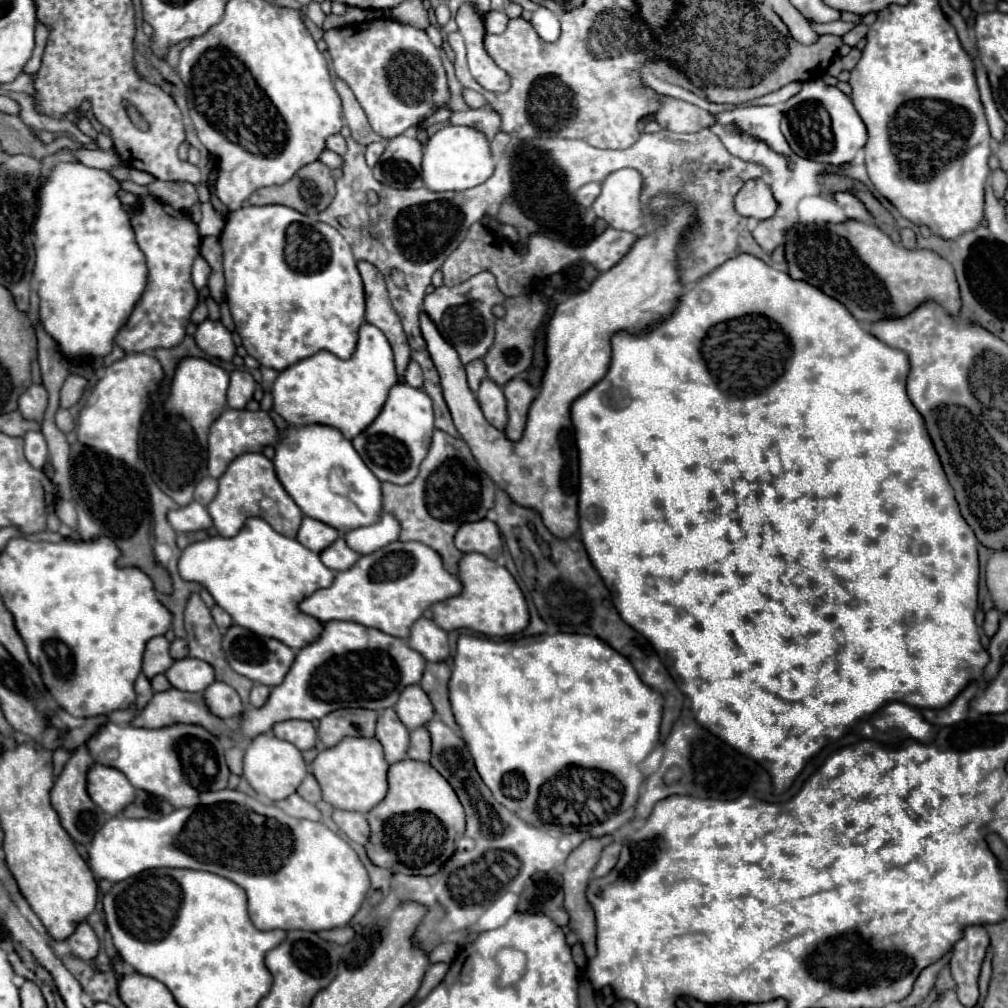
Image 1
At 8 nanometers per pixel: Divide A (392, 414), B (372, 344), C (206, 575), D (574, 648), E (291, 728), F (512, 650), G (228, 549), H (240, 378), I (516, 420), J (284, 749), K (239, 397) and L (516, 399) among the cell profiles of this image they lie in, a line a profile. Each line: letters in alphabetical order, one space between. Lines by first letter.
A
B
C G
D F
E
H K
I L
J

